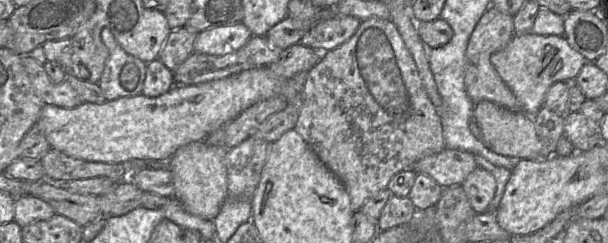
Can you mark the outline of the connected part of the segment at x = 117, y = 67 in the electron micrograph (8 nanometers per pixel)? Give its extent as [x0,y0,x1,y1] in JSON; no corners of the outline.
[98,28,147,101]

